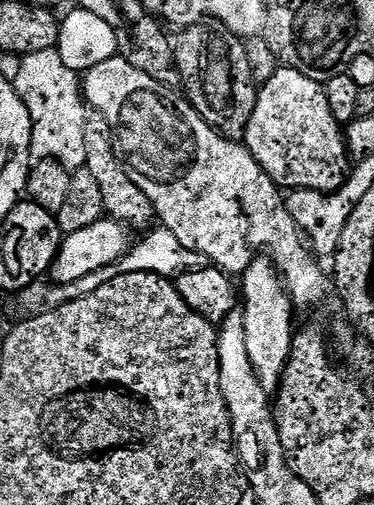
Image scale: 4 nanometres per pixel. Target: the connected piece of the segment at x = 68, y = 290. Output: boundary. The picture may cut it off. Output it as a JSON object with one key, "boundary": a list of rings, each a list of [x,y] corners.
{"boundary":[[[163,227],[152,229],[138,245],[132,245],[128,252],[111,266],[105,266],[94,273],[87,274],[84,278],[76,279],[75,282],[65,284],[54,284],[43,280],[37,281],[31,287],[20,293],[21,300],[27,312],[49,311],[58,309],[59,306],[73,302],[77,298],[87,297],[99,290],[100,286],[105,286],[114,278],[122,277],[123,274],[133,273],[155,273],[160,276],[171,278],[190,268],[202,267],[206,263],[205,256],[198,252],[188,250],[184,247],[175,234]]]}

